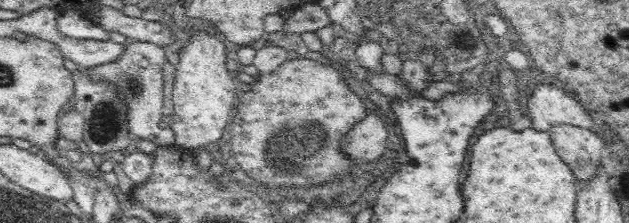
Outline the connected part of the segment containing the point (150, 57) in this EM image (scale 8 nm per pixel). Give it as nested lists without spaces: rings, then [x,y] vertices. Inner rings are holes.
[[[130,41],[123,53],[111,63],[87,68],[86,73],[99,83],[114,85],[116,94],[127,106],[127,123],[130,132],[141,139],[150,139],[159,145],[170,146],[174,141],[172,132],[159,128],[163,117],[164,74],[162,65],[166,61],[161,46],[155,43]]]

